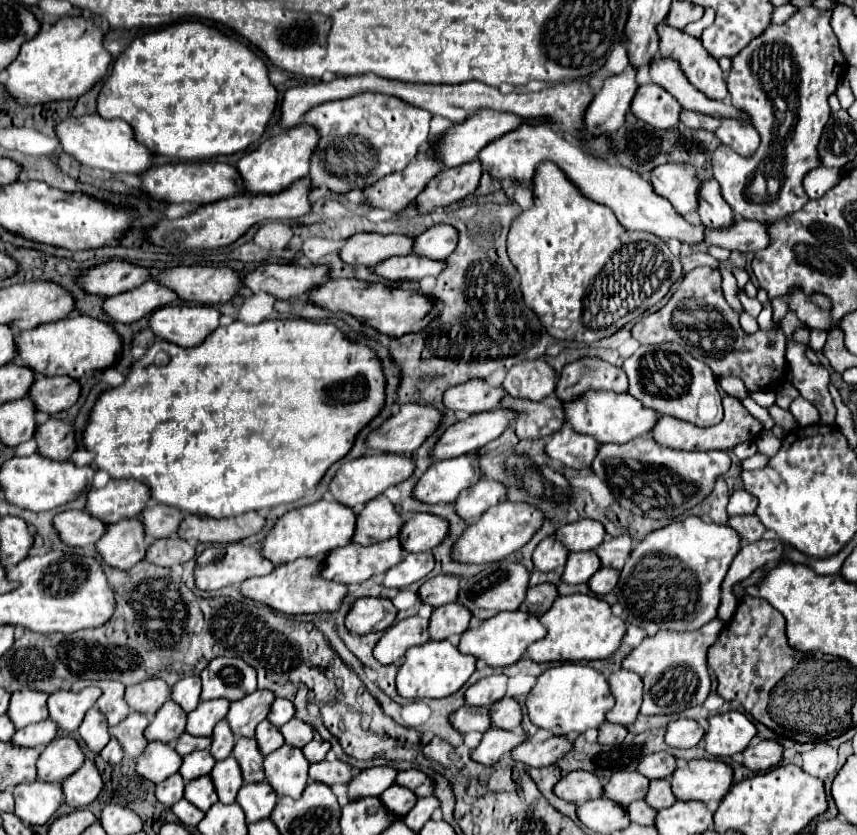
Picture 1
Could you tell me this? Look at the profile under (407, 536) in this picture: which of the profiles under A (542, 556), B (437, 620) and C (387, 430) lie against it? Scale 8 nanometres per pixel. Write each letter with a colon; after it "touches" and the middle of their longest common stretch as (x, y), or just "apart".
A: apart
B: apart
C: apart

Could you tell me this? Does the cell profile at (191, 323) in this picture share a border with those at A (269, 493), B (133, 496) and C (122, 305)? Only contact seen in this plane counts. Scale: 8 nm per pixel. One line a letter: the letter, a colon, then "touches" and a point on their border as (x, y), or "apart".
A: touches (190, 346)
B: apart
C: touches (162, 306)

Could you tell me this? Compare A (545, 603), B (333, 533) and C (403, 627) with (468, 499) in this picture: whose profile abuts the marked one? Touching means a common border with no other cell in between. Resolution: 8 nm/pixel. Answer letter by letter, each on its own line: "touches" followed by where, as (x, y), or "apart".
A: apart
B: apart
C: apart

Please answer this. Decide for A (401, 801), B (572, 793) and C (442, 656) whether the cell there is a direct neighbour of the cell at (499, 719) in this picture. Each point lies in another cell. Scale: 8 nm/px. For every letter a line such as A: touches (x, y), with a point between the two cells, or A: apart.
A: apart
B: apart
C: apart

